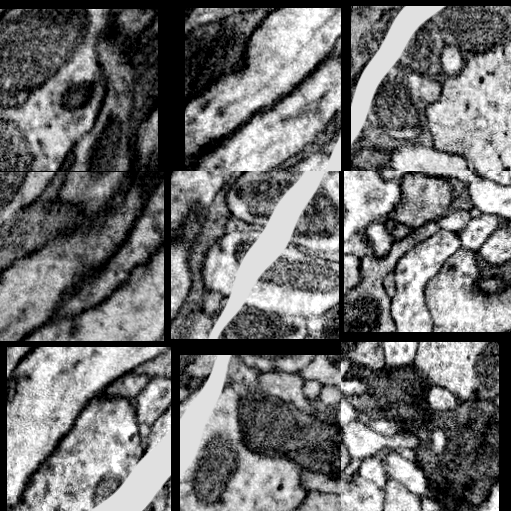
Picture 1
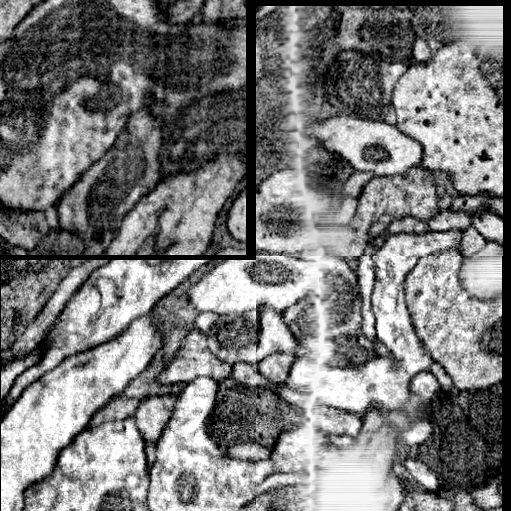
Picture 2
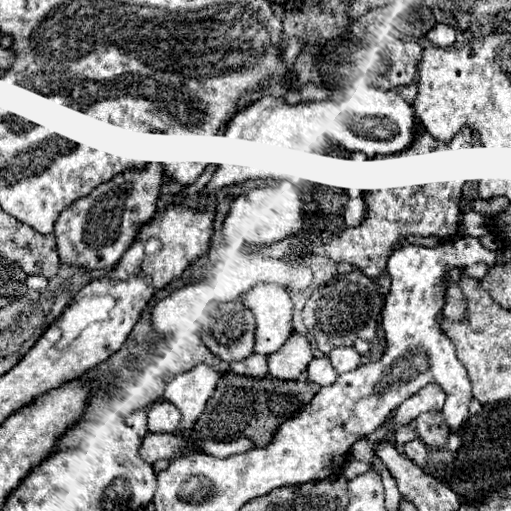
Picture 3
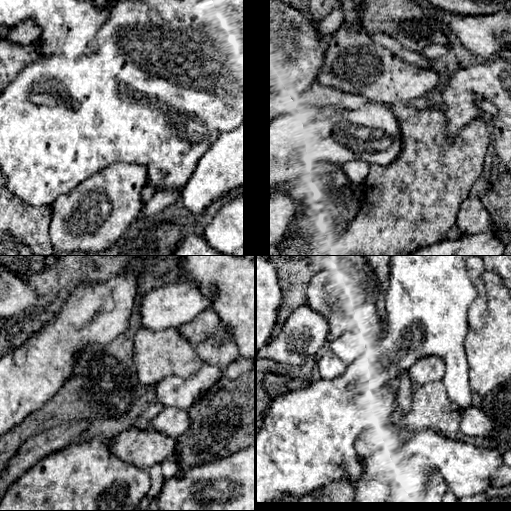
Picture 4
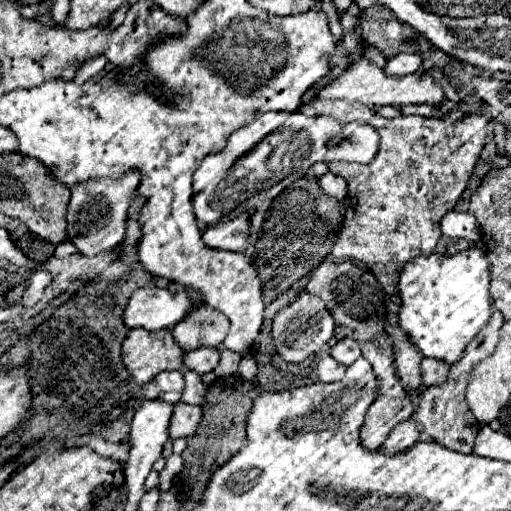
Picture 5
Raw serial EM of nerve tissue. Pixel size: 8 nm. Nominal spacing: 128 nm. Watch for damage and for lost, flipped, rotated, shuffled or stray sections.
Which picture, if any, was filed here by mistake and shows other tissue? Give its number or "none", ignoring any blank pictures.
none

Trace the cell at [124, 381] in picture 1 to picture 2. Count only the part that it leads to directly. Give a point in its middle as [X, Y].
[117, 410]

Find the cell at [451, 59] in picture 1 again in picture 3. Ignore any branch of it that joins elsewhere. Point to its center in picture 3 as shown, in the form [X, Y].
[443, 36]

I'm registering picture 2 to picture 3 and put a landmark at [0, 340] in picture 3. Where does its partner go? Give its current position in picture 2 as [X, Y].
[8, 323]

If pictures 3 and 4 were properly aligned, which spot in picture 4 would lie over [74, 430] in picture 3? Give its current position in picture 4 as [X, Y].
[79, 419]

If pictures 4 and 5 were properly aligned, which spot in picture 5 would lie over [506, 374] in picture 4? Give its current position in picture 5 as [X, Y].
[507, 389]

